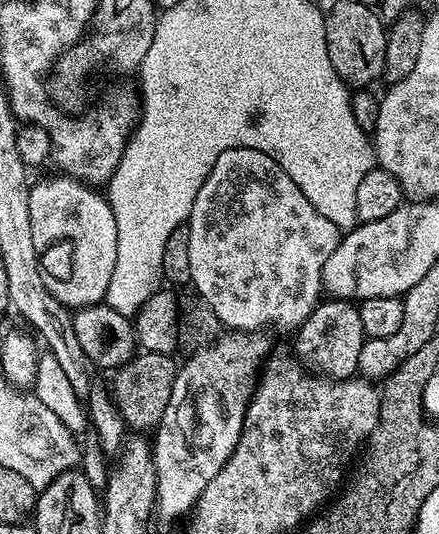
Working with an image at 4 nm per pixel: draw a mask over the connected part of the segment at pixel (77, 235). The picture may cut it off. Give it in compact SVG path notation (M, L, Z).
M58 176L43 178L32 185L29 192L29 224L33 224L33 248L40 250L39 267L45 288L61 305L68 308L98 306L107 297L109 279L117 264L117 220L113 208L98 189L76 178Z

